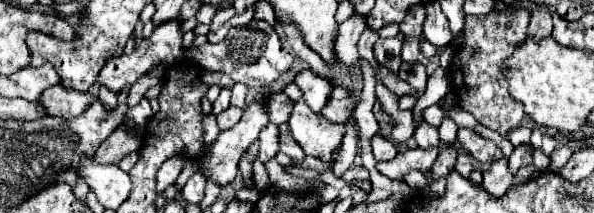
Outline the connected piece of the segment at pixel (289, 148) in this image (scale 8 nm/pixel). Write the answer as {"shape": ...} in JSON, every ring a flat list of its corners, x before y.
{"shape":[[287,124,279,126,279,150,285,152,287,156,291,156,293,160,303,160,305,158,303,148,299,148,299,144,293,140]]}

